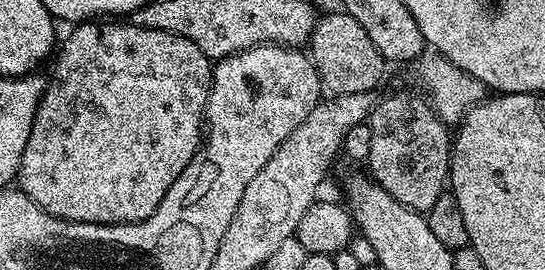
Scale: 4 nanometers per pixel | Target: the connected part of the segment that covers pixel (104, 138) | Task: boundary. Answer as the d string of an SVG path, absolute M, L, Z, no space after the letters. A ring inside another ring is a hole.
M87 20L77 23L66 39L61 39L56 50L54 75L49 75L48 85L38 100L36 112L30 120L28 144L22 146L20 168L16 171L17 185L44 212L57 218L75 220L141 220L156 212L158 202L164 200L168 188L188 168L200 149L204 138L204 115L206 101L212 85L212 62L192 40L152 28L140 28L130 20Z

